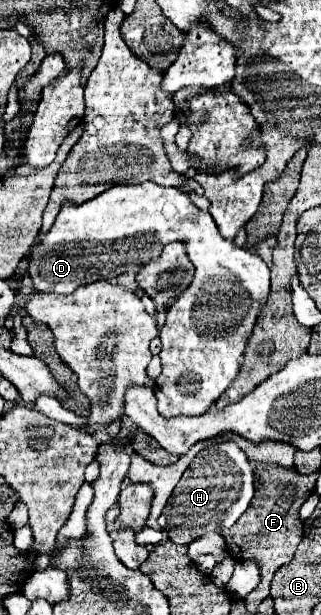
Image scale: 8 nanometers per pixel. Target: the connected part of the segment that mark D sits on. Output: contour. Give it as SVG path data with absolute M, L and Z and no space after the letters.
M141 183L141 185L115 185L81 205L65 201L53 227L41 237L41 243L29 251L27 273L33 281L35 291L65 295L81 285L99 279L113 279L135 265L145 265L151 259L157 259L157 255L169 241L181 241L185 245L187 255L195 265L195 277L193 285L189 287L189 293L183 293L167 309L167 321L159 331L159 337L163 341L163 349L159 353L163 363L163 373L155 379L157 409L163 417L203 415L239 373L241 355L251 337L261 307L265 305L269 295L269 267L257 253L249 253L247 249L237 247L233 241L223 239L213 217L197 209L189 201L187 193L183 193L177 187Z

